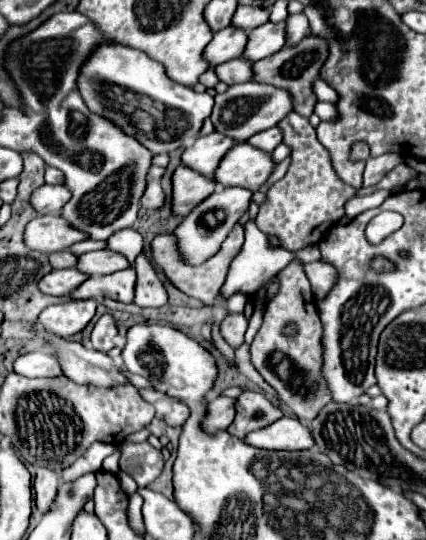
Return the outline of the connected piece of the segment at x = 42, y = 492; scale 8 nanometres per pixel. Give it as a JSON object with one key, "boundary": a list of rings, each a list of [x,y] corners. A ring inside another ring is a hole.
{"boundary":[[[38,468],[36,478],[34,478],[34,492],[36,492],[36,508],[40,514],[46,514],[56,498],[58,492],[58,476],[54,470],[48,468]]]}

